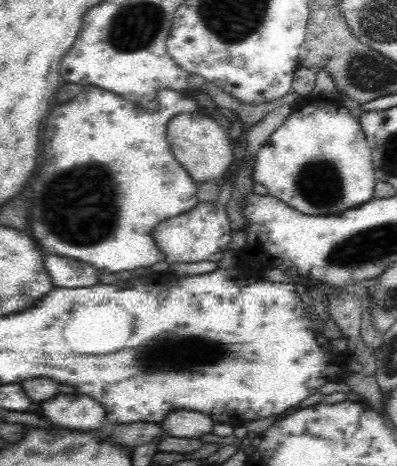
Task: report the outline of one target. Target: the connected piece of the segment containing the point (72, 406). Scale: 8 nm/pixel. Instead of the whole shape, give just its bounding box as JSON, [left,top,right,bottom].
[42,396,106,430]

